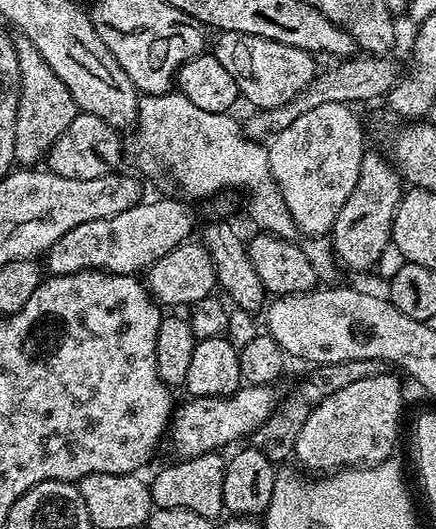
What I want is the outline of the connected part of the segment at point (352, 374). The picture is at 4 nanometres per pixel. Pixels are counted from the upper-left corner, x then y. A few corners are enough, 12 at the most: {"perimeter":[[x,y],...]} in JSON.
{"perimeter":[[378,360],[319,365],[279,401],[251,445],[275,464],[324,398],[386,370]]}

